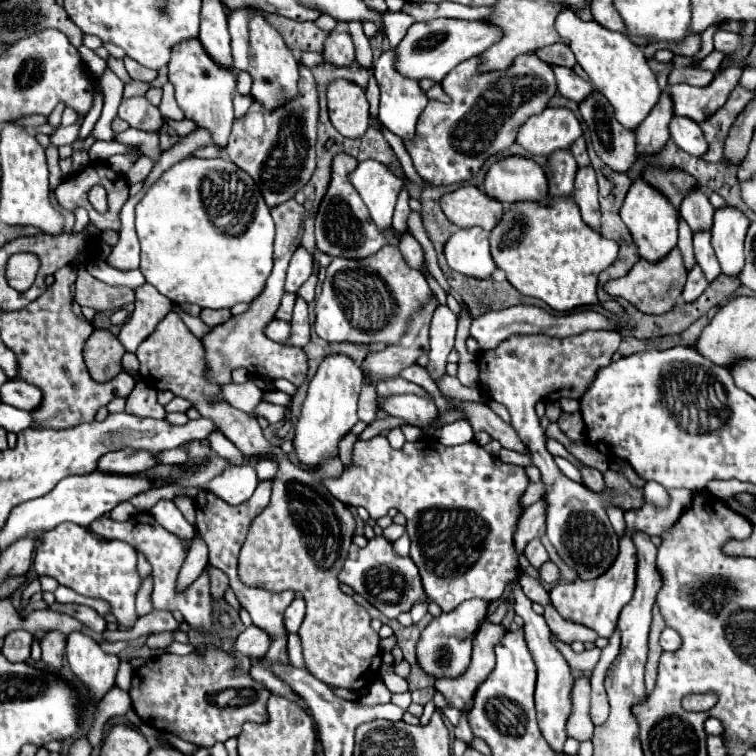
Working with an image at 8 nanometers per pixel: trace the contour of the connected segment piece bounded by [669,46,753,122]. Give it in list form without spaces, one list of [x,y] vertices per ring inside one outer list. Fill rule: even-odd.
[[[749,46],[749,50],[737,50],[737,54],[729,54],[729,62],[725,64],[725,68],[721,72],[715,74],[713,82],[705,88],[697,88],[697,86],[689,86],[689,84],[675,84],[675,86],[669,86],[669,96],[673,100],[673,114],[675,116],[683,116],[683,118],[693,118],[695,122],[703,122],[707,120],[709,116],[713,116],[729,98],[729,94],[733,92],[733,88],[737,86],[739,78],[741,78],[741,72],[747,64],[747,56],[751,52],[753,46]]]

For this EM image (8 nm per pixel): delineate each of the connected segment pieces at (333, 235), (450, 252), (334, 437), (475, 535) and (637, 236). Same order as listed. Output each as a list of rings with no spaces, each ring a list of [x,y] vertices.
[[[339,154],[333,160],[333,178],[329,184],[329,190],[319,206],[317,218],[315,218],[315,238],[317,238],[317,250],[323,254],[329,254],[331,258],[365,258],[377,254],[385,244],[399,244],[399,234],[389,228],[389,230],[379,230],[373,220],[369,218],[369,210],[363,204],[361,196],[349,182],[349,174],[357,168],[357,160]]]
[[[459,228],[445,242],[447,264],[465,276],[491,278],[497,264],[489,252],[489,232],[481,228]]]
[[[331,354],[321,362],[317,374],[309,382],[309,390],[293,436],[295,456],[307,468],[317,468],[323,460],[335,458],[339,454],[339,440],[349,434],[359,420],[357,398],[361,392],[361,378],[361,368],[343,354]]]
[[[375,436],[367,442],[359,440],[353,450],[353,466],[347,468],[341,478],[325,480],[323,484],[343,504],[367,508],[373,520],[385,516],[391,508],[397,508],[407,518],[407,532],[413,540],[411,560],[419,568],[429,600],[437,602],[443,612],[455,610],[469,598],[483,598],[489,602],[499,600],[509,582],[513,582],[519,574],[513,534],[523,514],[521,496],[527,490],[529,478],[523,466],[503,464],[497,456],[487,454],[485,448],[473,440],[449,448],[439,444],[435,436],[421,436],[415,442],[405,442],[399,450],[393,450],[385,436]]]
[[[641,178],[635,180],[635,184],[627,192],[627,198],[621,206],[621,220],[633,236],[633,244],[637,246],[639,258],[651,264],[665,258],[677,246],[677,210],[673,210],[673,206],[663,194],[659,194]]]

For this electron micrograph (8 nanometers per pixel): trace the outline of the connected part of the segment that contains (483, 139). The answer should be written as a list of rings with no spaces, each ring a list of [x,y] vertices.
[[[533,54],[519,56],[505,74],[479,74],[477,66],[477,58],[471,58],[445,76],[441,86],[451,102],[429,102],[417,122],[415,138],[405,142],[419,176],[429,184],[437,186],[471,180],[489,156],[515,142],[517,130],[525,120],[545,110],[547,102],[557,92],[553,68]]]

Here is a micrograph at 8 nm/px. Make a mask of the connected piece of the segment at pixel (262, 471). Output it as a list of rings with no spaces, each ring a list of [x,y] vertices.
[[[261,460],[255,464],[255,472],[257,472],[257,478],[259,480],[267,480],[271,476],[275,476],[277,472],[277,466],[273,462],[267,462],[267,460]]]

